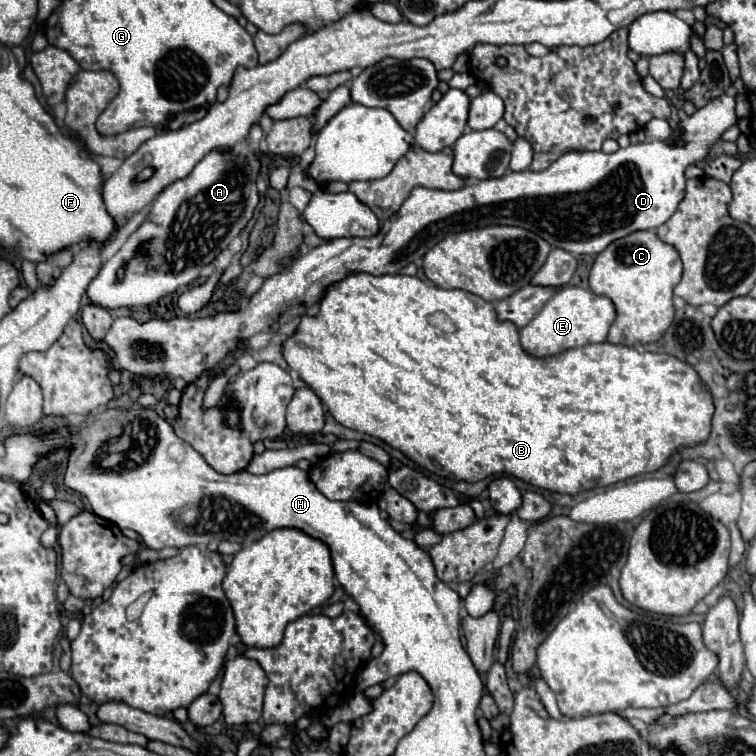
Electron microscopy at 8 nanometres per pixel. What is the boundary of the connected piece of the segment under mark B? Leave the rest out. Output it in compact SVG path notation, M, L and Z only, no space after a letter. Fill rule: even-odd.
M353 274L335 286L331 286L321 302L321 312L317 316L303 316L297 332L283 344L283 356L291 370L315 390L315 394L327 404L333 418L357 432L365 432L389 444L391 448L403 452L421 468L449 478L453 482L479 482L489 476L517 476L523 482L529 482L537 488L559 492L559 494L579 494L581 490L611 486L639 474L655 472L663 468L669 458L679 452L683 446L703 444L711 434L711 420L715 414L715 404L711 400L709 388L699 380L699 374L691 364L671 356L671 354L653 354L637 352L629 346L615 346L609 342L587 344L581 348L565 350L551 358L531 358L519 344L519 332L511 322L499 322L493 310L493 304L483 298L463 292L463 290L443 290L421 282L417 276L371 276L371 274ZM443 312L443 330L431 324L431 316ZM693 384L701 384L701 390L693 390Z

